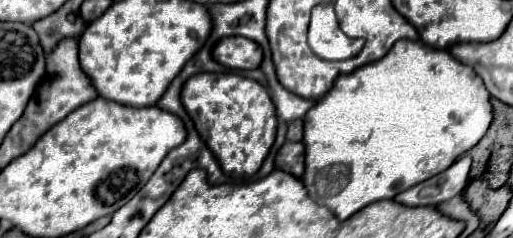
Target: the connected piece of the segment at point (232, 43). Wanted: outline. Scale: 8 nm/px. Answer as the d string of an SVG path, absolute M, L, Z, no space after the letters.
M225 37L213 49L213 59L229 69L257 69L263 61L263 51L247 37Z

